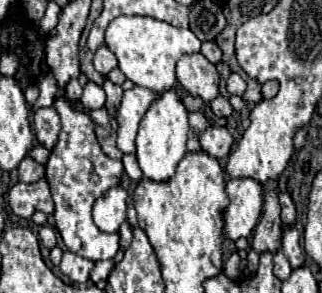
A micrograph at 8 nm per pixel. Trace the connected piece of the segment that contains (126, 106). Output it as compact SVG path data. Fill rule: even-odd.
M133 87L125 91L121 105L117 109L117 149L121 153L135 153L135 137L143 115L149 105L157 99L157 93L143 87Z

